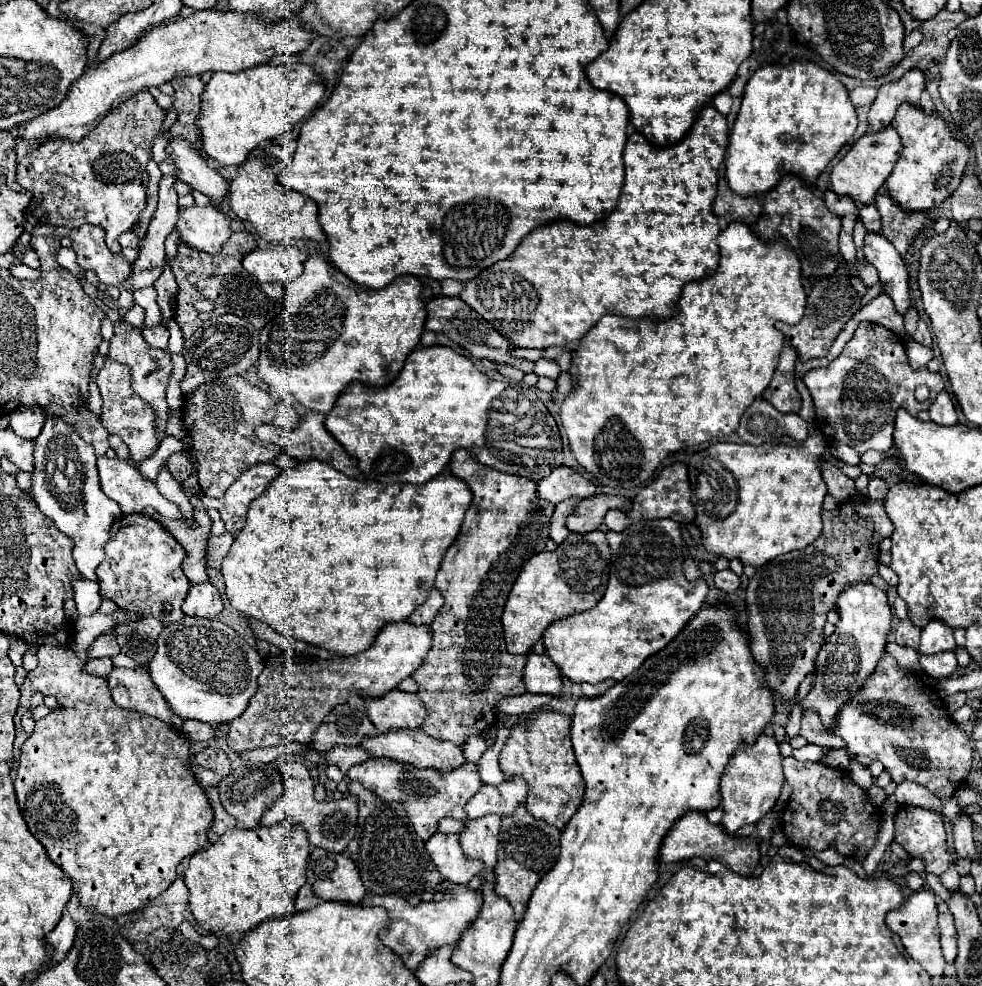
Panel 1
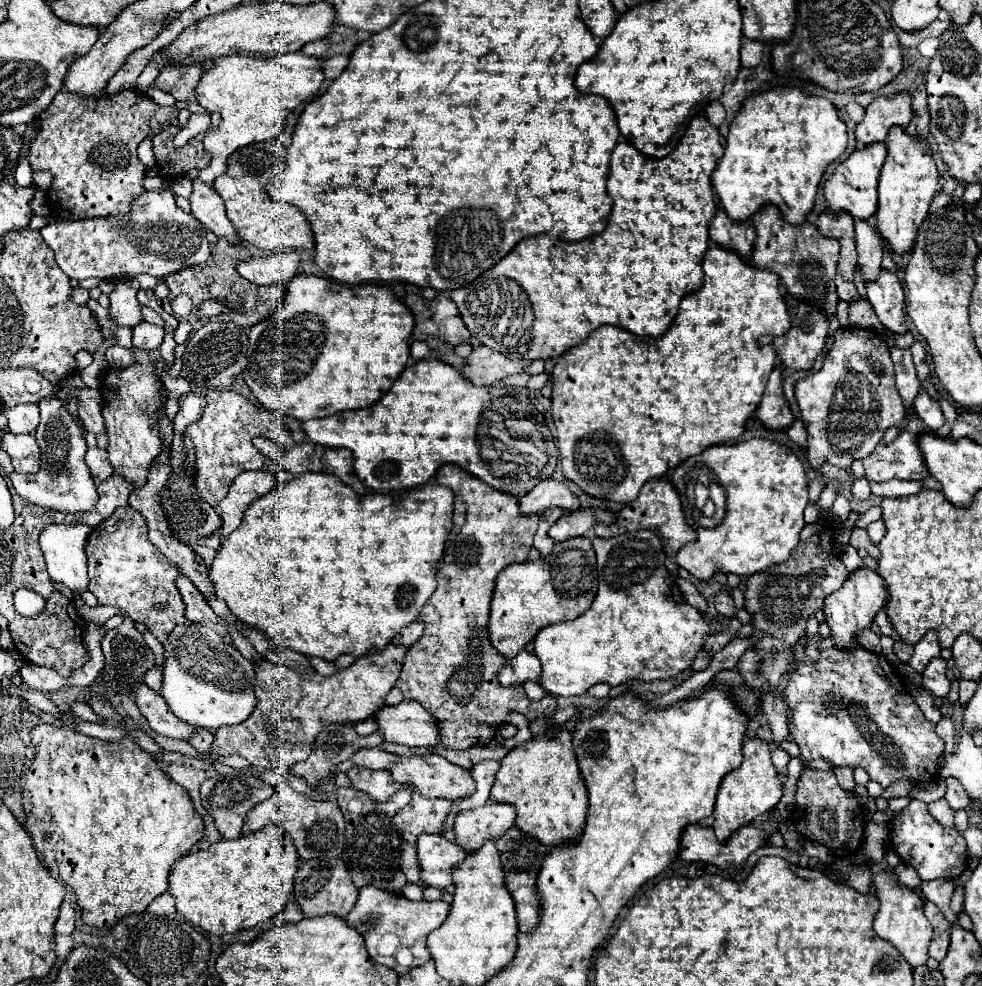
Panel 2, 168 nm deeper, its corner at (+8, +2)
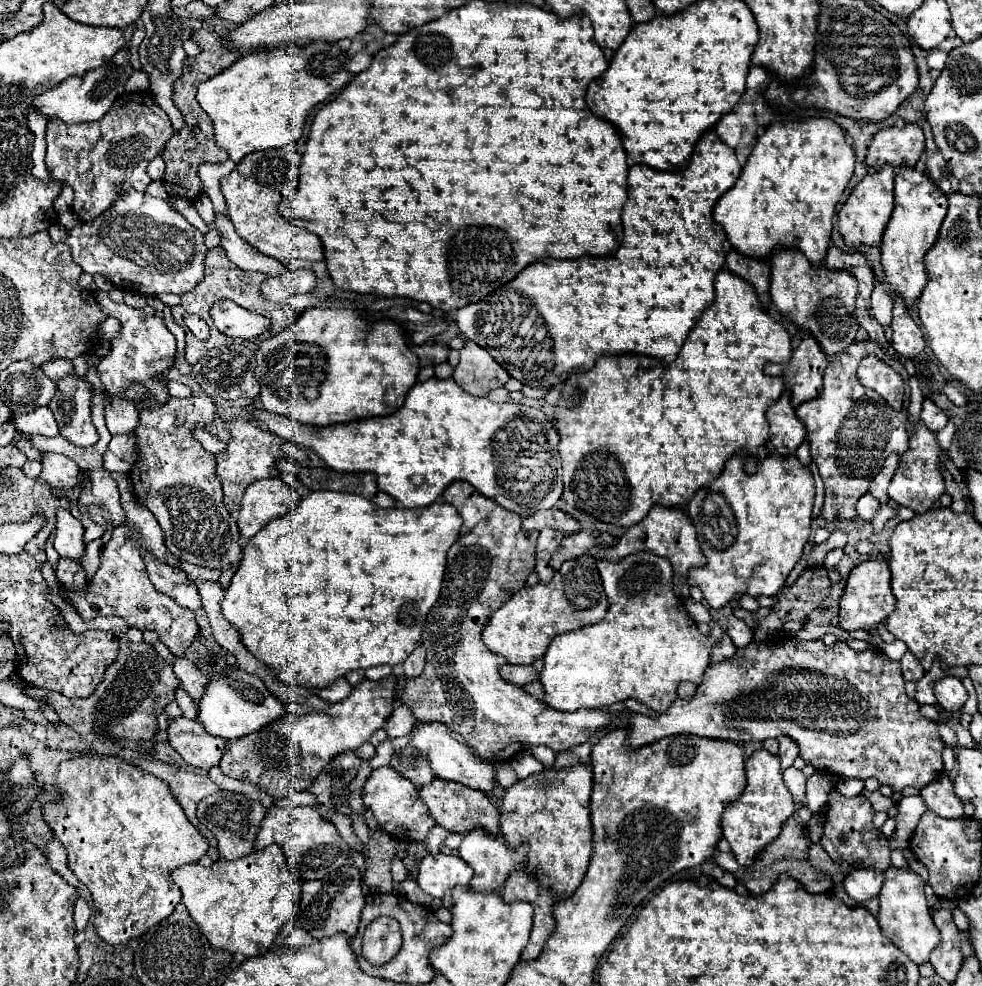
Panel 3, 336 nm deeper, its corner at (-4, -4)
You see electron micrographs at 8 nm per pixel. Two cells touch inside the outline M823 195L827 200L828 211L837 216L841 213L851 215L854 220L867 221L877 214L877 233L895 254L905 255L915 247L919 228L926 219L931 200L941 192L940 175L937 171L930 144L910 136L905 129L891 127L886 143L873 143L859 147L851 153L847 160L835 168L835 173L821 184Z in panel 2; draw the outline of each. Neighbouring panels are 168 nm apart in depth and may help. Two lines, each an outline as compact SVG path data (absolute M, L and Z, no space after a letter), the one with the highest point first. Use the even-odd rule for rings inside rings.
M891 127L887 141L886 160L878 181L877 233L895 254L905 255L915 247L919 228L926 219L931 200L941 192L930 144L910 136L905 129Z
M873 143L855 149L847 160L841 162L835 168L835 173L821 184L824 198L827 200L828 211L835 216L847 213L854 220L869 220L877 212L878 181L886 154L885 143Z

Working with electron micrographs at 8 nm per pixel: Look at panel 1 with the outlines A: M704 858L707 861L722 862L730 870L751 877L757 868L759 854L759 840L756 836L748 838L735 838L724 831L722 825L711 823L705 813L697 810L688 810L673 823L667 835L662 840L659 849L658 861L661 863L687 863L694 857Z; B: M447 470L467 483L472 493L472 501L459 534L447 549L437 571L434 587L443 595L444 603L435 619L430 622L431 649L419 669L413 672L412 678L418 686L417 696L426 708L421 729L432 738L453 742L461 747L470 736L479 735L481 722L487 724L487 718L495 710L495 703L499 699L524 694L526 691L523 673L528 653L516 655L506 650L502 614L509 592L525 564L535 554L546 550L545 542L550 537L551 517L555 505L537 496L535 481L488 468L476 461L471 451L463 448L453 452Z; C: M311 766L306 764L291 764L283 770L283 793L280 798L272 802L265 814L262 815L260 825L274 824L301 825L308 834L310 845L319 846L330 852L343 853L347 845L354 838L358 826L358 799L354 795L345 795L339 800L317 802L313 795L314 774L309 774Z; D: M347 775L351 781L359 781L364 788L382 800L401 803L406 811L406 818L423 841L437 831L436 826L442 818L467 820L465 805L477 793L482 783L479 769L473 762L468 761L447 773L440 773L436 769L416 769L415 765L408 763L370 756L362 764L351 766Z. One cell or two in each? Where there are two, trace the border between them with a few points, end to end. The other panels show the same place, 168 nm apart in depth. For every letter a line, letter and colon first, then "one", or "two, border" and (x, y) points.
A: one
B: one
C: one
D: one

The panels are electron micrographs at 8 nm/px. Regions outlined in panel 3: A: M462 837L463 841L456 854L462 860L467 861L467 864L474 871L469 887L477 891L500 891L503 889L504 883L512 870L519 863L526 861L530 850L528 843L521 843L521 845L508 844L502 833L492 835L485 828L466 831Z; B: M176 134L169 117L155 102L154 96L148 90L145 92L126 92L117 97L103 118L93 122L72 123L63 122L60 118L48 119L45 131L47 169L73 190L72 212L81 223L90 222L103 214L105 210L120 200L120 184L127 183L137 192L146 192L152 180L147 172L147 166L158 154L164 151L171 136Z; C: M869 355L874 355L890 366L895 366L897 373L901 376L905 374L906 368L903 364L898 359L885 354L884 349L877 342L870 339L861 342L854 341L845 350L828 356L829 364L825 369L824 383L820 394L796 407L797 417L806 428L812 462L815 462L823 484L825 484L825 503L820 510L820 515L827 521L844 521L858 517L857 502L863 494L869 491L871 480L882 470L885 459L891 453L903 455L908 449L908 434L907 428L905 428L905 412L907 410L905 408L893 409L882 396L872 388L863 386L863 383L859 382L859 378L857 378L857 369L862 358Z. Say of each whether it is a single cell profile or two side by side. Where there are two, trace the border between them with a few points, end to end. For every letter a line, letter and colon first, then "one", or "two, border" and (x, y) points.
A: one
B: one
C: one

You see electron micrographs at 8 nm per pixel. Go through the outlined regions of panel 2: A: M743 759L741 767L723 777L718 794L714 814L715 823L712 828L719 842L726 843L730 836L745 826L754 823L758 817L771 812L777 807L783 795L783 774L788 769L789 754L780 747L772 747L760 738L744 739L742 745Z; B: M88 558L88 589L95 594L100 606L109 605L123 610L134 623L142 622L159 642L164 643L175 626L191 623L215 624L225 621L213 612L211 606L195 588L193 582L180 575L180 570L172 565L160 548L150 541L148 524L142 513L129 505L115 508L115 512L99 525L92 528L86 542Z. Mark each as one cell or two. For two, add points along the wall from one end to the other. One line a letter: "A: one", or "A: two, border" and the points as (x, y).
A: two, border (773, 748), (771, 750), (772, 766), (780, 774)
B: two, border (180, 575), (176, 579), (175, 585), (184, 606), (184, 614), (192, 622)

